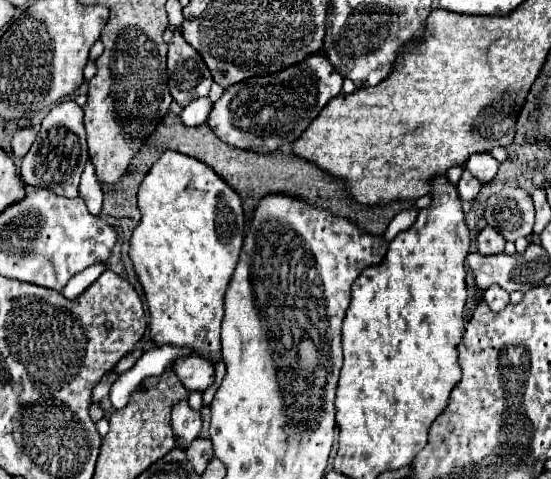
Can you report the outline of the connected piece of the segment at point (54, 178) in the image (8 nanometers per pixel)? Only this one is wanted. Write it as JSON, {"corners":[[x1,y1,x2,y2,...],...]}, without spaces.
{"corners":[[60,102,56,104,42,122,42,130,38,140,32,144,30,152,22,158,20,176,26,184,36,188,48,188,58,196,64,198,78,198,80,176,88,162,88,146,86,146,86,132,82,124,82,108,74,102]]}

